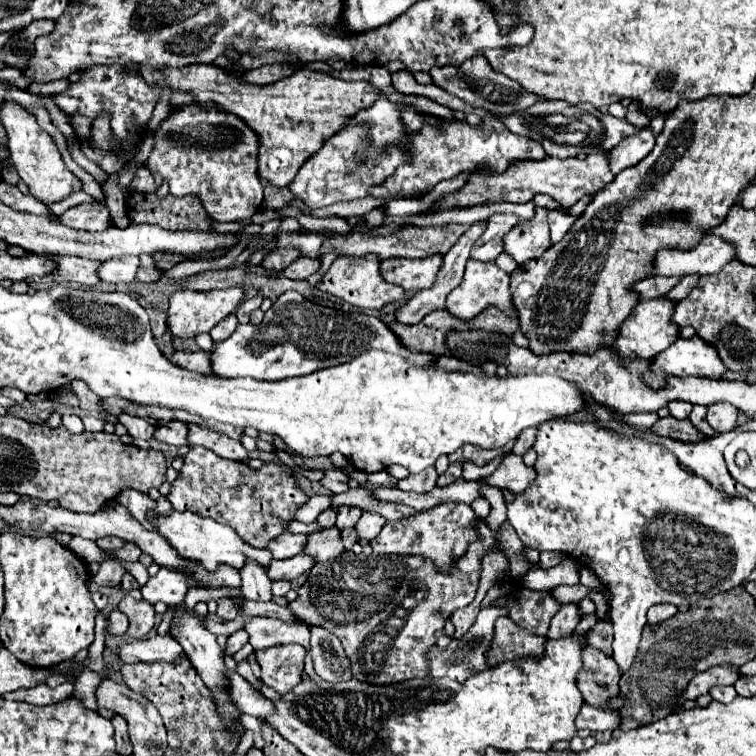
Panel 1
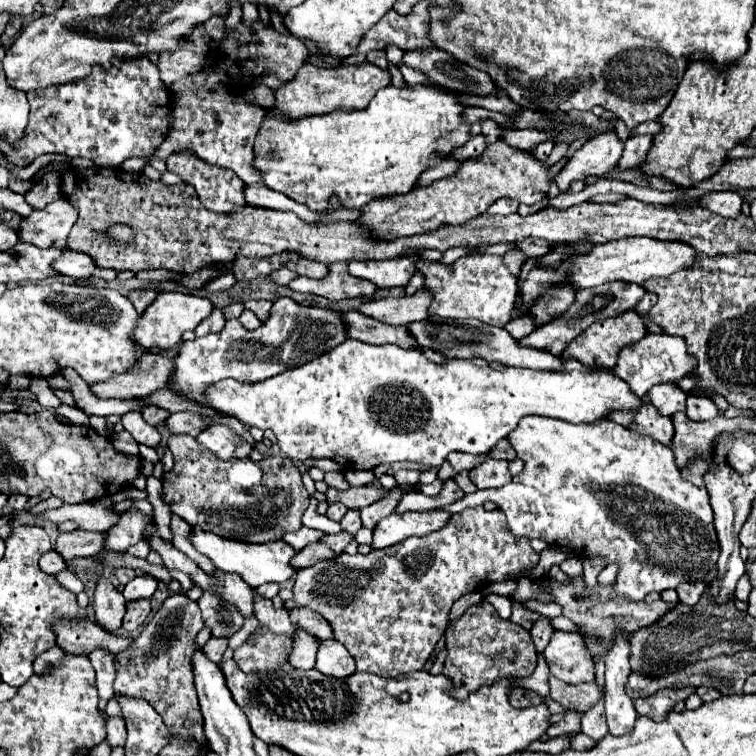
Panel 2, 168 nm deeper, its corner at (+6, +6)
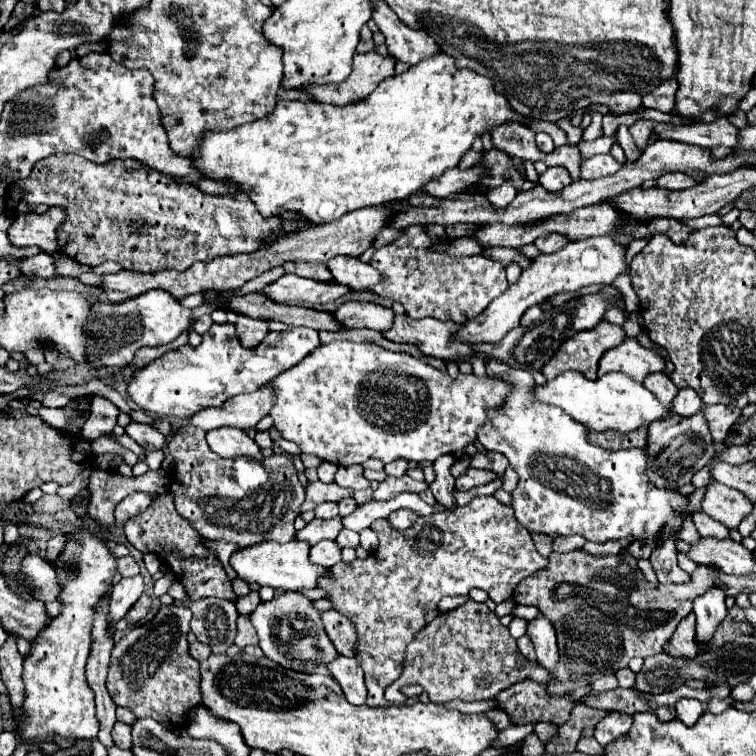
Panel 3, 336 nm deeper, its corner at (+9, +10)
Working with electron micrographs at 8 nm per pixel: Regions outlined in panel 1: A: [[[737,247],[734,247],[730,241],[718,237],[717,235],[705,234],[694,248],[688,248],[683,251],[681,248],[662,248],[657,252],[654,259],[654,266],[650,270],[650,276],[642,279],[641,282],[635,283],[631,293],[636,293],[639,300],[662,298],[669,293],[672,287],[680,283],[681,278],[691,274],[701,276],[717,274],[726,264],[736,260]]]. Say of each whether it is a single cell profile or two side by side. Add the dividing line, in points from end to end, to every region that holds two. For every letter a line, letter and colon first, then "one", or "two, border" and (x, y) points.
A: two, border (650, 276), (677, 275), (680, 278)

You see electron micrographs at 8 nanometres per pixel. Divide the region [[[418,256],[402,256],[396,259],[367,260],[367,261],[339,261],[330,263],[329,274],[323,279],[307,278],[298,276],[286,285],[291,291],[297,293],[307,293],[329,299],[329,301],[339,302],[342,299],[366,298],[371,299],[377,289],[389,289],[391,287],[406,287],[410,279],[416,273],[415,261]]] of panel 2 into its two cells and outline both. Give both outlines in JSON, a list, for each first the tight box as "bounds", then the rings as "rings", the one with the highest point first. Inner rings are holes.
[{"bounds":[347,256,418,289],"rings":[[[402,256],[396,259],[348,261],[347,271],[358,279],[370,281],[377,289],[406,287],[416,273],[415,261],[418,256]]]},{"bounds":[286,261,376,302],"rings":[[[348,261],[330,263],[329,274],[323,279],[298,276],[286,285],[291,291],[307,293],[339,302],[342,299],[366,298],[371,299],[376,287],[370,281],[358,279],[347,271]]]}]

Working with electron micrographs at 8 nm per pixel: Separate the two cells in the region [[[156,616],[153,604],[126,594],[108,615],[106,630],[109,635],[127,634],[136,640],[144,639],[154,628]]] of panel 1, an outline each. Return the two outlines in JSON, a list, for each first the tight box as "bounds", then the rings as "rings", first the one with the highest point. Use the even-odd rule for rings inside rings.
[{"bounds":[116,594,156,640],"rings":[[[126,594],[116,608],[128,617],[126,634],[136,640],[146,638],[156,624],[154,605],[145,600],[138,601]]]},{"bounds":[106,608,128,635],"rings":[[[113,608],[111,613],[106,619],[106,630],[109,635],[124,635],[128,628],[128,617],[119,611],[117,608]]]}]

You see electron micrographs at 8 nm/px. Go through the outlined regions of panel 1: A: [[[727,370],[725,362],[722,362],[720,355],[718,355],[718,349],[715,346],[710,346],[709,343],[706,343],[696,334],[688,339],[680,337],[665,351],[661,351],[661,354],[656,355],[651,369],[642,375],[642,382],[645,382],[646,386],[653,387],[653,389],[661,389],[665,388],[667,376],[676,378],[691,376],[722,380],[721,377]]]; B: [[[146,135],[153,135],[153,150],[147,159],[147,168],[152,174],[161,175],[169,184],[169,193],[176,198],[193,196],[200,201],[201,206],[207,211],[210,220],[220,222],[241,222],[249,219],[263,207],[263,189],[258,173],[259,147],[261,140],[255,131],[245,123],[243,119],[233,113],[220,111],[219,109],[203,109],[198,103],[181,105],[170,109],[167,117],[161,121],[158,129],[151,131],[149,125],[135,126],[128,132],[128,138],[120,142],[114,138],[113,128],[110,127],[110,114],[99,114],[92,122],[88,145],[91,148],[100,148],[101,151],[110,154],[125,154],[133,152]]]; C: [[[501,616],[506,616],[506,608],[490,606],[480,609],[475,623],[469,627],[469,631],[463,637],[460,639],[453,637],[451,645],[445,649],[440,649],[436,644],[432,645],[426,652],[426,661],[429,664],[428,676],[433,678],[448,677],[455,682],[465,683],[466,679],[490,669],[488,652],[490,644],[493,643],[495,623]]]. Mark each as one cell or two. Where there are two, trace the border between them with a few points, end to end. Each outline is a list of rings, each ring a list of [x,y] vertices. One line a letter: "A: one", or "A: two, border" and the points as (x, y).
A: one
B: one
C: one

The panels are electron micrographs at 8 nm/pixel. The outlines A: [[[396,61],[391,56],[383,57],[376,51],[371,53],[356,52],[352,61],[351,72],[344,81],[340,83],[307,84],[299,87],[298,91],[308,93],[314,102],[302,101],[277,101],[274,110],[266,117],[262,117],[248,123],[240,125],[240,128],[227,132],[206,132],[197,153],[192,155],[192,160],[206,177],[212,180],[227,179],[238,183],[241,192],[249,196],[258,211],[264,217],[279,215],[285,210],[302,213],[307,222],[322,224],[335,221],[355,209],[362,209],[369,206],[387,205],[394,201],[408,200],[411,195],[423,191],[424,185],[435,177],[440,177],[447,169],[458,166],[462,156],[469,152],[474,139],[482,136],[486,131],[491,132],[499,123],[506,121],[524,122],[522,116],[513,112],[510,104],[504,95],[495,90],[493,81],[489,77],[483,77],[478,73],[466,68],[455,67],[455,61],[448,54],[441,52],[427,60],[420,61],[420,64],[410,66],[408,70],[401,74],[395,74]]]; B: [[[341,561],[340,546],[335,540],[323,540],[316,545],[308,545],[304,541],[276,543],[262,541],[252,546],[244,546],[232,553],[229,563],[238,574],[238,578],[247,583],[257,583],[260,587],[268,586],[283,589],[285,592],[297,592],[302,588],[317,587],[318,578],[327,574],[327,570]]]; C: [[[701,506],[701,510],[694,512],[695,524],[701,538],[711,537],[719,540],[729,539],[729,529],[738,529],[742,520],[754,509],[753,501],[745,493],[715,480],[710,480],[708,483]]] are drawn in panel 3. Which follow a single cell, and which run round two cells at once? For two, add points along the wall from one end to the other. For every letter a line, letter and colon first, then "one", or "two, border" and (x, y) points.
A: two, border (394, 74), (385, 78), (367, 96), (357, 102), (351, 102), (343, 106), (314, 102)
B: two, border (311, 546), (308, 550), (308, 557), (315, 564), (322, 566), (326, 570)
C: two, border (701, 510), (715, 520), (728, 529)

